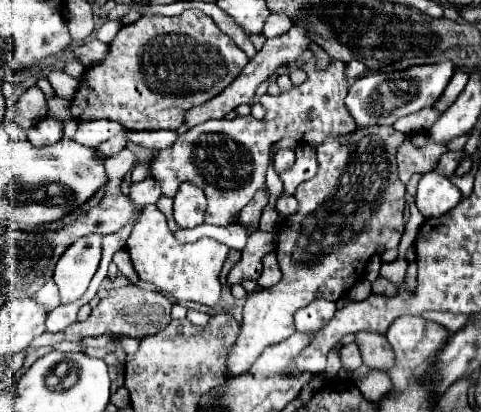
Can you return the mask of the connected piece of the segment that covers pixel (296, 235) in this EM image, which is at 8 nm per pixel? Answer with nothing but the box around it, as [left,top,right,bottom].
[225,127,407,381]

